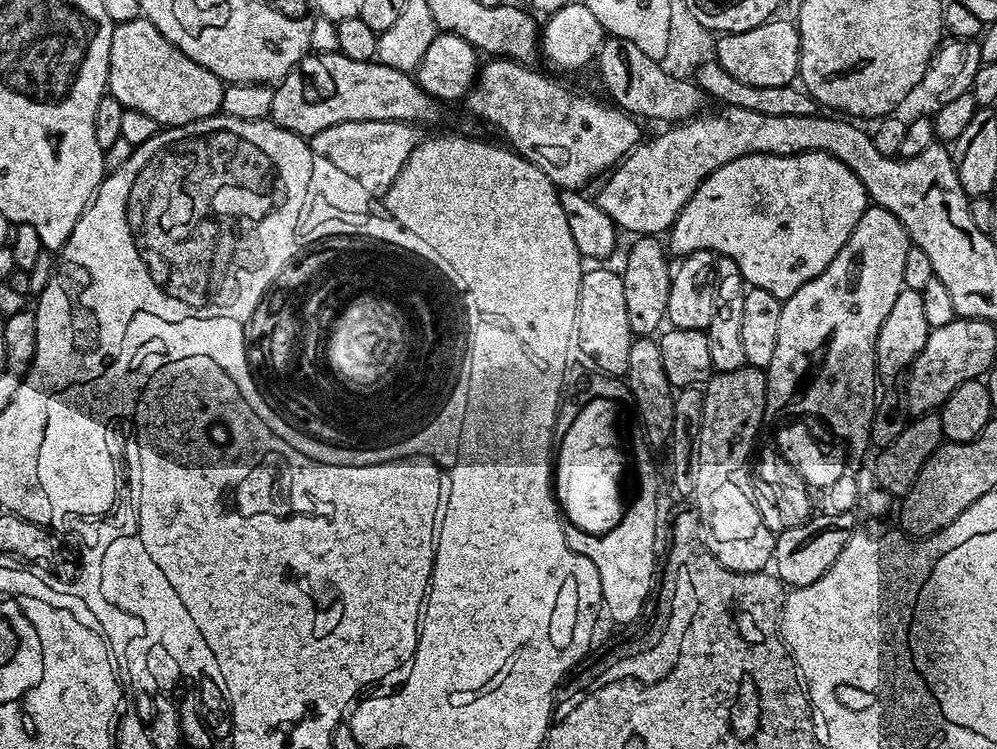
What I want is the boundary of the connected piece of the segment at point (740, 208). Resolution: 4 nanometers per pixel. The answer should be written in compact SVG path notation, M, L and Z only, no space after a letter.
M804 152L801 156L767 156L766 154L743 156L734 162L726 162L726 166L714 170L714 174L710 174L700 183L698 190L690 198L690 202L686 202L686 206L672 224L666 236L666 244L673 253L676 251L677 257L680 258L688 256L692 252L711 252L730 258L734 262L738 262L738 270L744 275L745 285L766 290L770 294L774 294L774 298L783 302L791 298L802 286L806 286L806 282L818 278L818 274L822 274L826 270L826 266L830 266L830 262L834 262L838 250L842 250L842 246L846 246L854 226L858 226L858 218L862 218L862 214L868 207L870 207L870 201L864 184L845 164L838 162L838 158L827 156L825 152Z

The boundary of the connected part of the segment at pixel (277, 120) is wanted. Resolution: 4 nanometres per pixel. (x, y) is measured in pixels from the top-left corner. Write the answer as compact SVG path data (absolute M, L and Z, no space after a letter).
M339 51L305 56L297 68L279 81L273 92L274 100L271 102L269 119L279 128L290 130L305 138L316 136L322 130L346 121L404 120L417 126L436 124L443 118L445 108L441 101L426 94L426 90L422 90L422 86L416 83L409 73L394 70L377 61L357 62L346 58Z

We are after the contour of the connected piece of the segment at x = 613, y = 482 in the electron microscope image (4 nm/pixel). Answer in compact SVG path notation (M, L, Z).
M599 394L593 395L581 406L581 412L574 418L570 430L559 437L558 451L554 456L554 495L557 501L592 500L592 509L586 515L586 523L593 534L614 530L624 515L626 500L620 497L620 479L624 476L624 456L616 445L616 410L618 404L614 400L607 400Z

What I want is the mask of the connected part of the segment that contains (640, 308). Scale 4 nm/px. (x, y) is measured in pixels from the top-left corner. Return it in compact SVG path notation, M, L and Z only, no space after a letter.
M636 236L633 241L632 249L624 260L624 268L622 267L626 290L626 315L630 318L633 337L655 337L666 324L670 302L670 282L674 268L671 263L668 265L669 253L661 241L661 245L659 244L656 236Z

